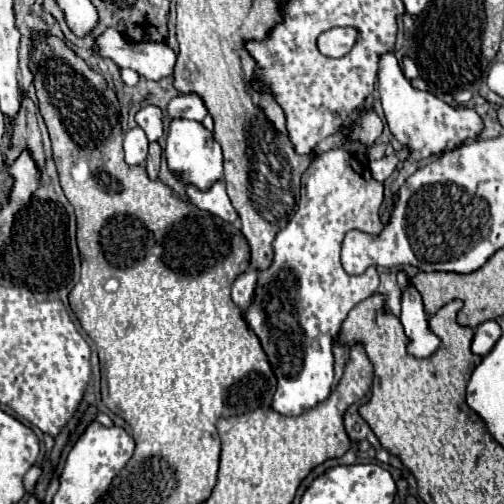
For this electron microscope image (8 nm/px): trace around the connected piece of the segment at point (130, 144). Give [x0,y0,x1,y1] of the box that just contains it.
[123,126,147,166]

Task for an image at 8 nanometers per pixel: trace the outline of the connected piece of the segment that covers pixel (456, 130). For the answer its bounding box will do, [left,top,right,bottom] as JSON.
[377,52,483,160]

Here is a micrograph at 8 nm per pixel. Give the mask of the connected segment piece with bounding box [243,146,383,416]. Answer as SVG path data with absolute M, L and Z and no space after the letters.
M339 146L313 158L301 178L301 200L297 212L285 228L275 234L273 240L273 262L267 270L259 272L255 298L243 312L245 322L257 334L269 364L277 376L277 392L273 396L273 408L283 416L299 416L315 404L323 402L333 384L333 342L339 336L341 324L349 310L361 300L373 296L379 286L379 274L375 268L361 276L345 274L339 262L339 250L343 234L347 230L363 230L367 234L379 234L383 230L379 218L379 206L383 202L383 184L377 182L369 168L363 166L351 150Z

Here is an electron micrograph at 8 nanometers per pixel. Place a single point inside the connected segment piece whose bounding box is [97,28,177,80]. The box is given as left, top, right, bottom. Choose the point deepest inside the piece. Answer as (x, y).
(153, 60)

